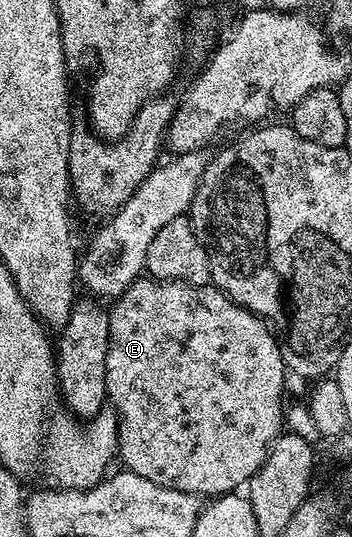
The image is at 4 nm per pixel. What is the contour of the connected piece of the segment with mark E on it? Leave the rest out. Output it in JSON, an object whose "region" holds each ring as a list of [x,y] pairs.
{"region":[[[141,278],[133,282],[113,304],[116,305],[108,312],[110,346],[106,354],[106,386],[108,387],[106,396],[118,421],[118,460],[124,463],[121,465],[127,471],[138,474],[158,486],[166,486],[170,490],[182,490],[186,494],[194,494],[201,498],[215,498],[243,489],[253,474],[264,465],[272,443],[276,441],[277,436],[281,435],[285,427],[286,369],[280,353],[277,333],[261,316],[256,316],[242,305],[234,303],[226,293],[208,284],[186,284],[183,280]]]}

